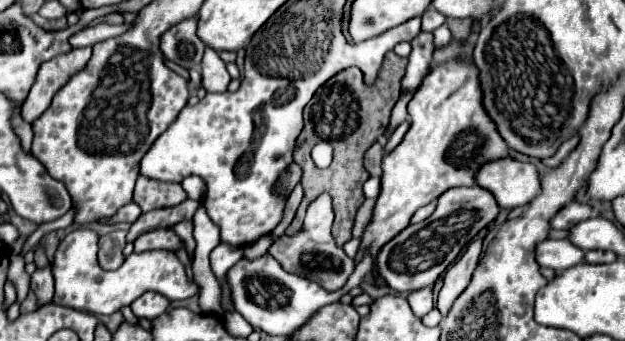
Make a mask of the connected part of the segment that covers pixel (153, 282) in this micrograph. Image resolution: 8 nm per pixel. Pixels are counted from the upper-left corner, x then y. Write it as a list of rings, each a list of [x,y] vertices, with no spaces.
[[[75,229],[61,241],[51,263],[51,273],[55,279],[55,305],[95,315],[113,315],[115,311],[131,305],[139,295],[147,291],[161,293],[171,301],[187,299],[197,293],[197,287],[193,285],[193,281],[187,279],[185,267],[179,263],[173,251],[131,253],[129,257],[125,257],[119,269],[105,271],[99,267],[97,260],[98,240],[99,235],[91,229]]]

